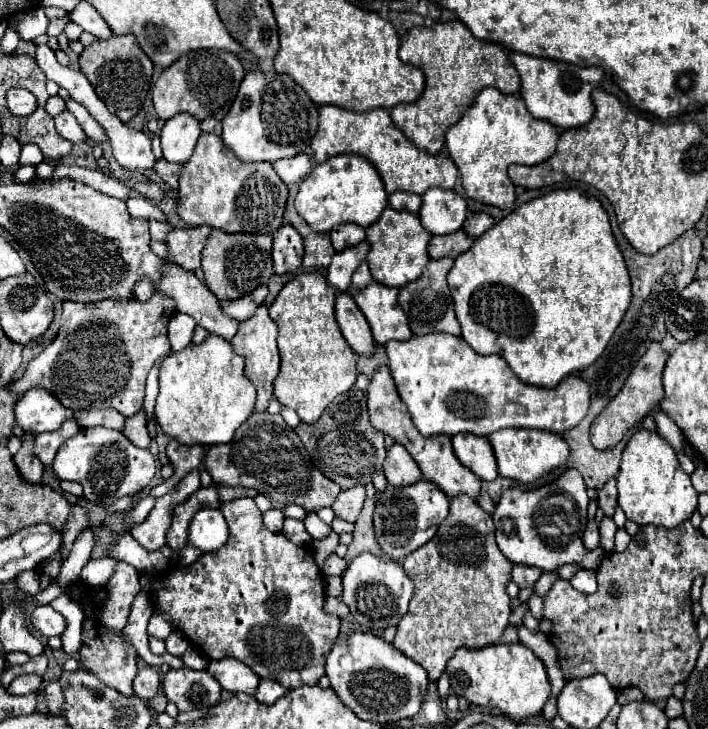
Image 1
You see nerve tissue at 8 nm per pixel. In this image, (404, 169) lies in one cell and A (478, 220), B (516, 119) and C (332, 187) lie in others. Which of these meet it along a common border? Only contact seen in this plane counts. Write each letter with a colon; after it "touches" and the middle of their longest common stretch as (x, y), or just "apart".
A: apart
B: touches (454, 163)
C: touches (366, 159)

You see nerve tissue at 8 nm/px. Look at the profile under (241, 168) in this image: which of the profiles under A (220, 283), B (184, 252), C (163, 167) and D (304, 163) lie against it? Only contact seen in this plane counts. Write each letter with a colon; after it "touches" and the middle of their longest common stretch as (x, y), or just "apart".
A: touches (241, 232)
B: touches (201, 225)
C: touches (178, 177)
D: touches (278, 175)

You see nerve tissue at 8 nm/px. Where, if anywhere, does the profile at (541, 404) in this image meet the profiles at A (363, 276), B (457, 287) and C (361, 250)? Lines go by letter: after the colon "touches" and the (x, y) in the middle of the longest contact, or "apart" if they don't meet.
A: apart
B: touches (512, 369)
C: apart

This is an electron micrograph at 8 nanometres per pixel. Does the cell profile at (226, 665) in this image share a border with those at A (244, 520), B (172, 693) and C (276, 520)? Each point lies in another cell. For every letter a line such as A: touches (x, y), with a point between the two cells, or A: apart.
A: touches (238, 661)
B: touches (214, 678)
C: apart

